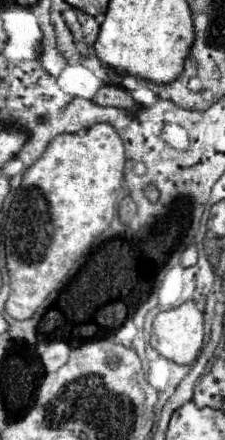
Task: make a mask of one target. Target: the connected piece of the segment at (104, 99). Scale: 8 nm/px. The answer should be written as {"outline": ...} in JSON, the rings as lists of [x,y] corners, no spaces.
{"outline":[[[114,85],[100,87],[100,91],[96,93],[96,97],[92,101],[96,105],[102,105],[102,107],[116,107],[116,109],[126,109],[126,111],[136,109],[132,95],[120,87],[114,87]]]}

